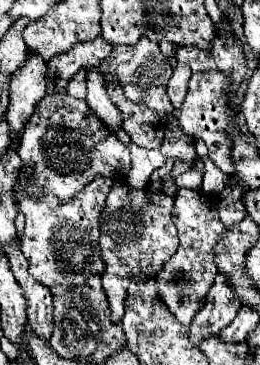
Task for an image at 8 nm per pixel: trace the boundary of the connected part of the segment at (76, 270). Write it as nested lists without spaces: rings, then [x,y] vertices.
[[[97,175],[67,203],[59,203],[59,199],[51,199],[51,195],[47,199],[19,197],[19,211],[25,215],[21,251],[29,261],[31,275],[47,285],[53,297],[69,295],[79,283],[87,283],[89,277],[103,275],[105,265],[99,251],[99,219],[111,187],[111,177]]]

